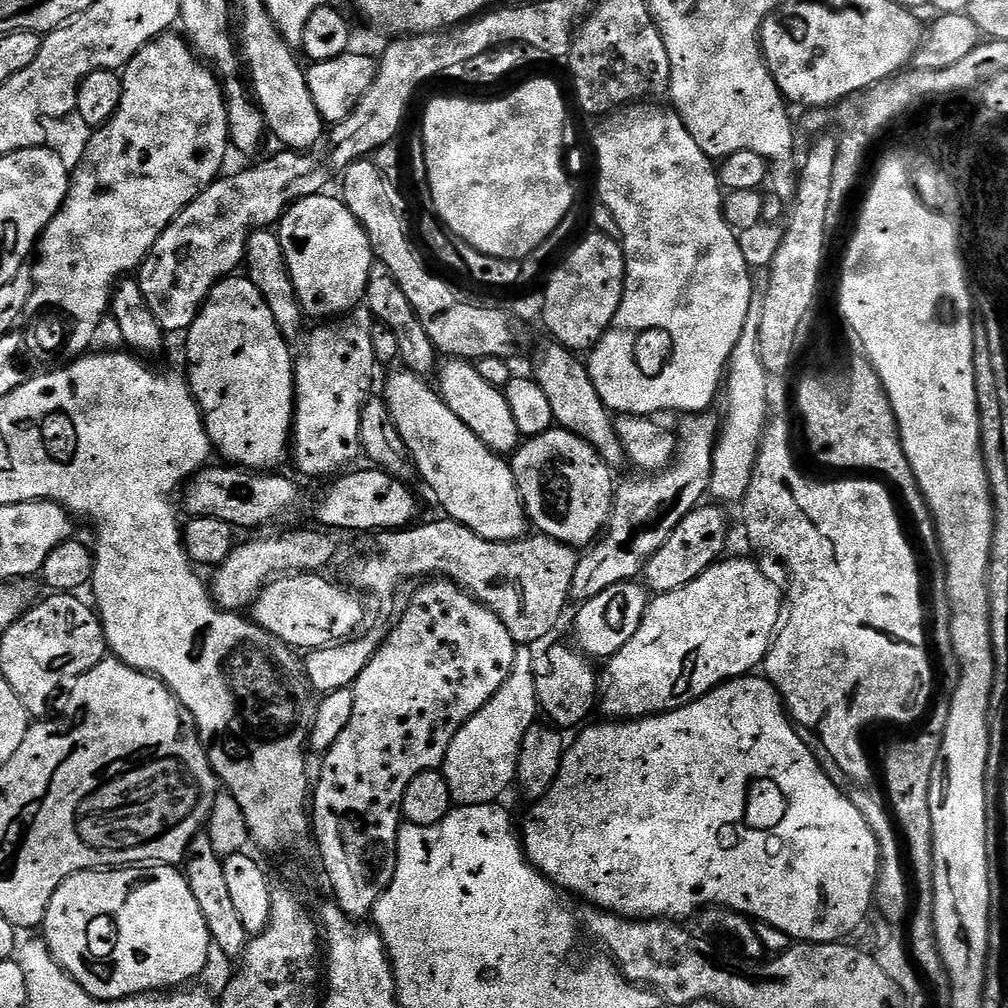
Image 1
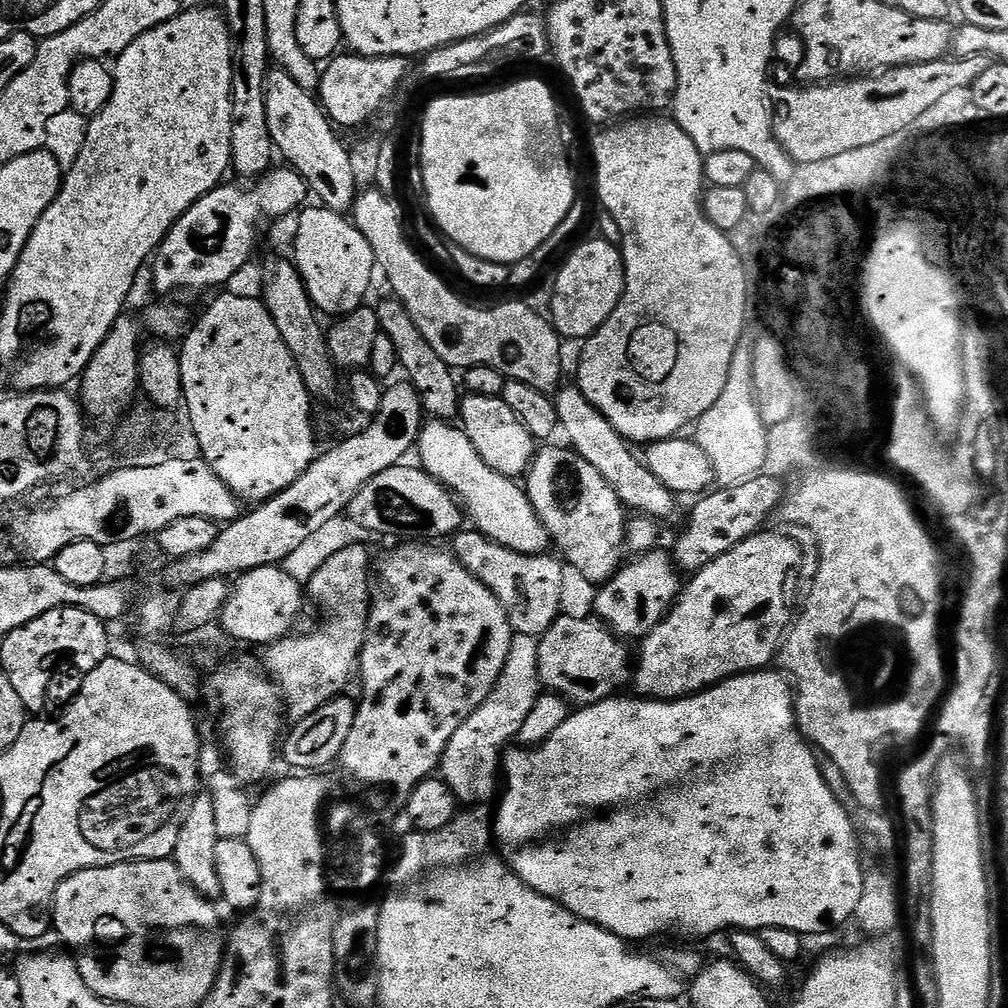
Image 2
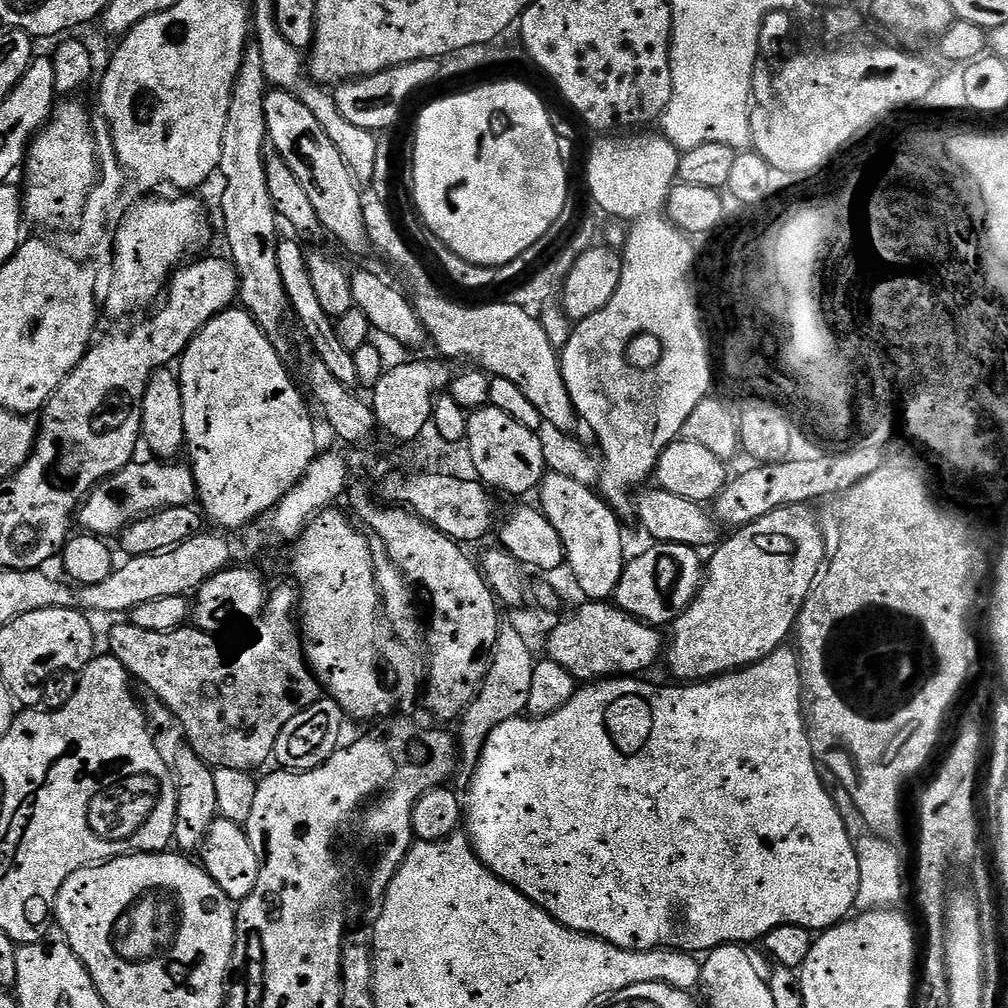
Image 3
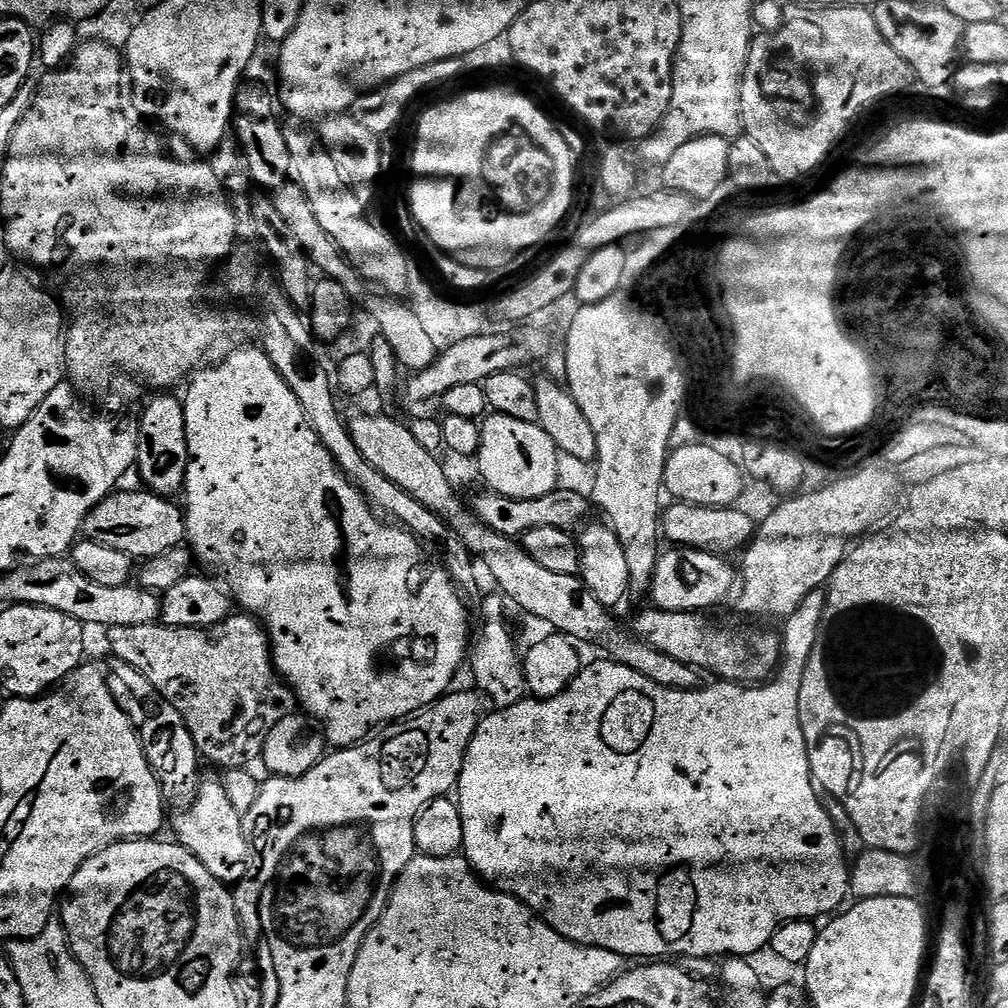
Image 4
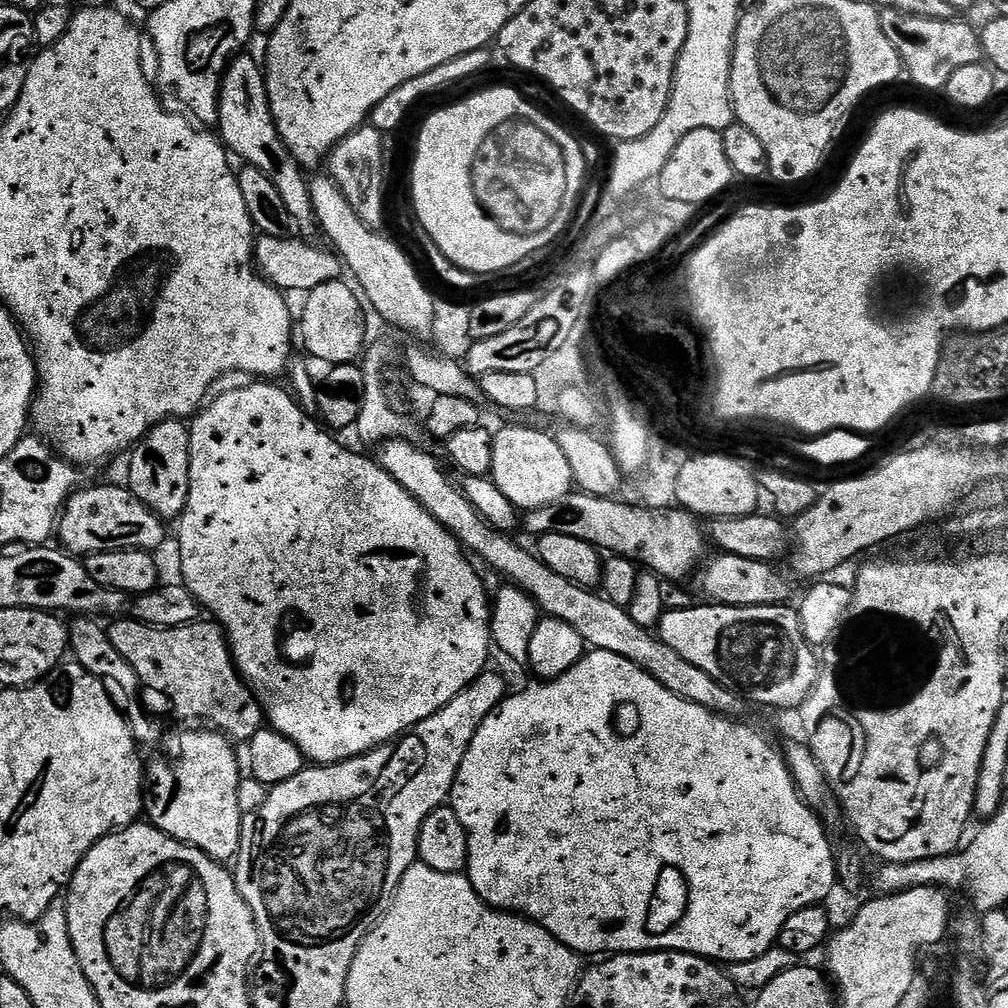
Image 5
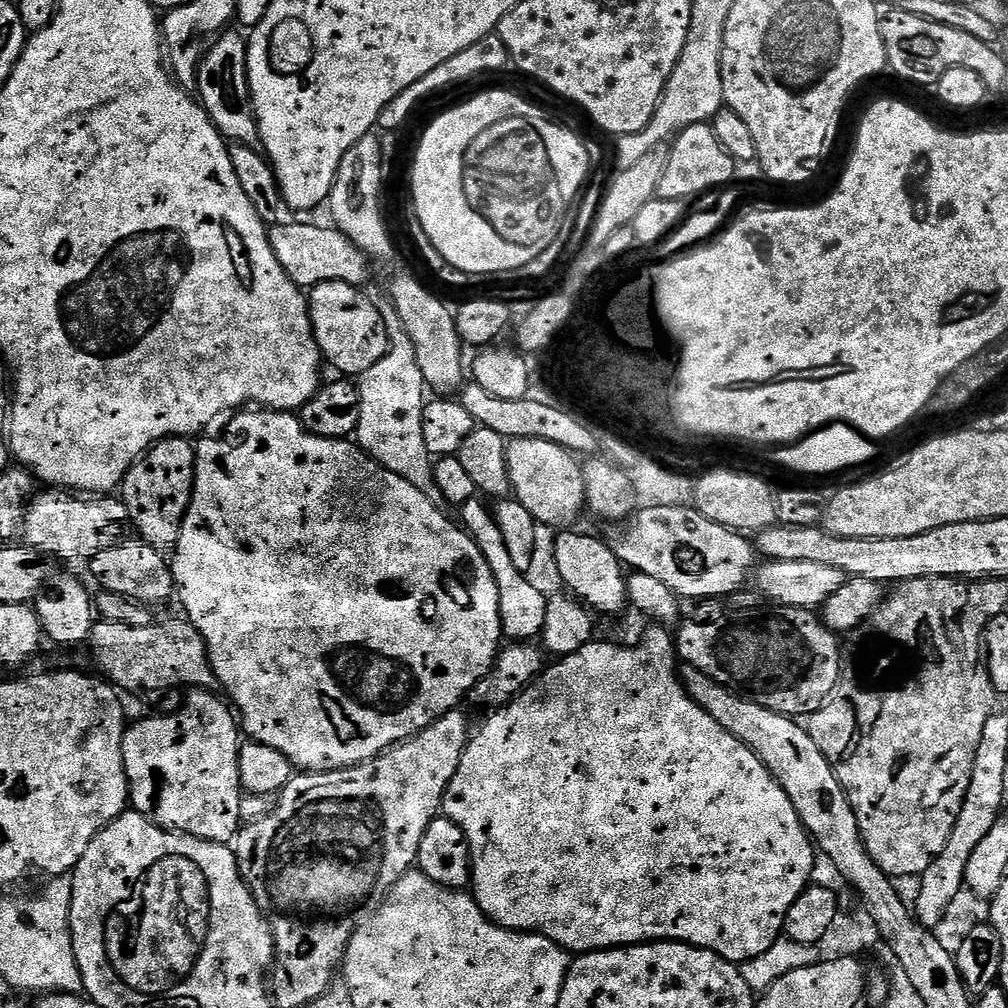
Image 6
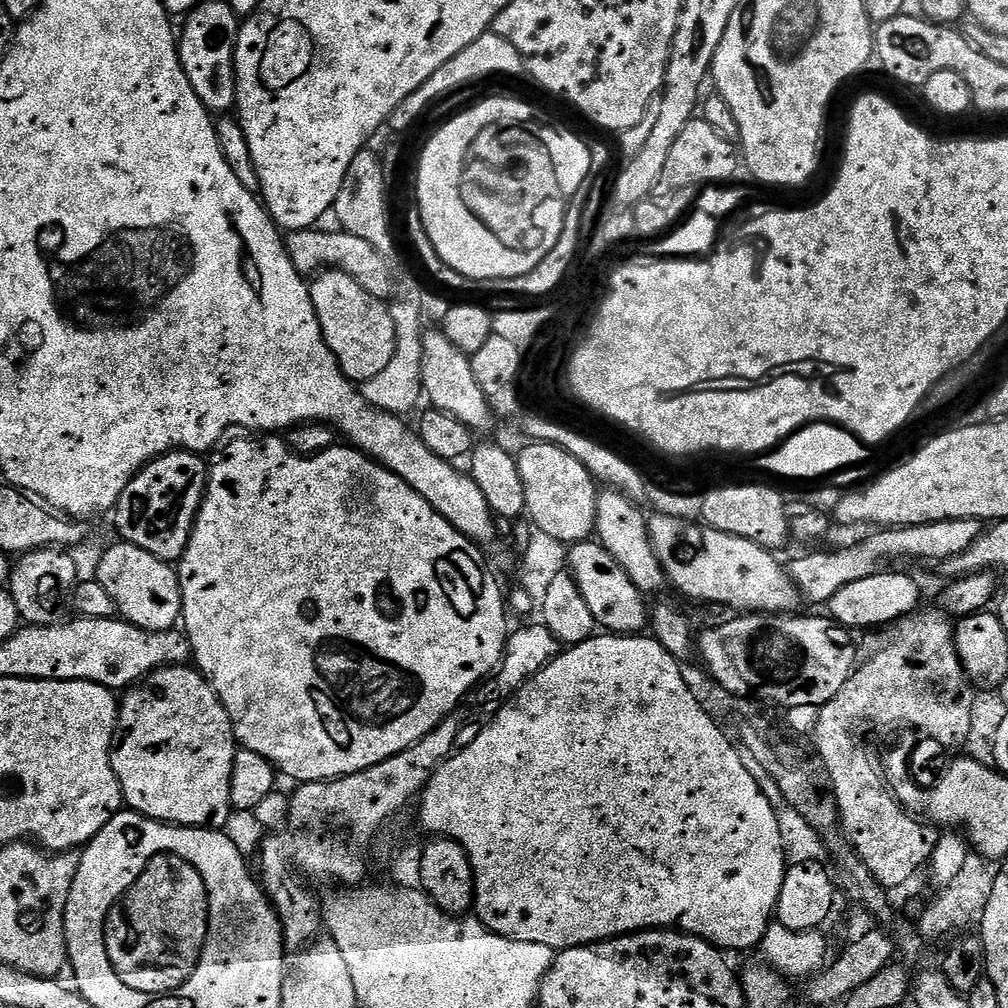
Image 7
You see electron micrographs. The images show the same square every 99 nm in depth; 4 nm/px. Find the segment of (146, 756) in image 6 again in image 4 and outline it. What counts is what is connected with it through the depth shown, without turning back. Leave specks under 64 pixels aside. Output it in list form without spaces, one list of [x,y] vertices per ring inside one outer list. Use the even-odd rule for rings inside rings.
[[[201,779],[200,791],[183,810],[185,812],[178,813],[170,820],[170,828],[172,824],[176,831],[175,839],[192,852],[194,858],[198,858],[198,862],[202,862],[202,866],[214,874],[214,878],[229,886],[239,884],[252,866],[252,845],[242,814],[234,810],[234,805],[230,803],[223,779]]]

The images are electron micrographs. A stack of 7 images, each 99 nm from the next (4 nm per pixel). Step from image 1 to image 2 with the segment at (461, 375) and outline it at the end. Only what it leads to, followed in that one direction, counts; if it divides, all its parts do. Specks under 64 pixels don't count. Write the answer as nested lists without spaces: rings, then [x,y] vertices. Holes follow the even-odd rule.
[[[465,395],[460,401],[459,423],[462,431],[468,435],[474,450],[490,466],[490,470],[498,470],[498,474],[520,478],[528,471],[538,451],[538,441],[522,426],[522,422],[506,406],[506,402],[499,396]]]

